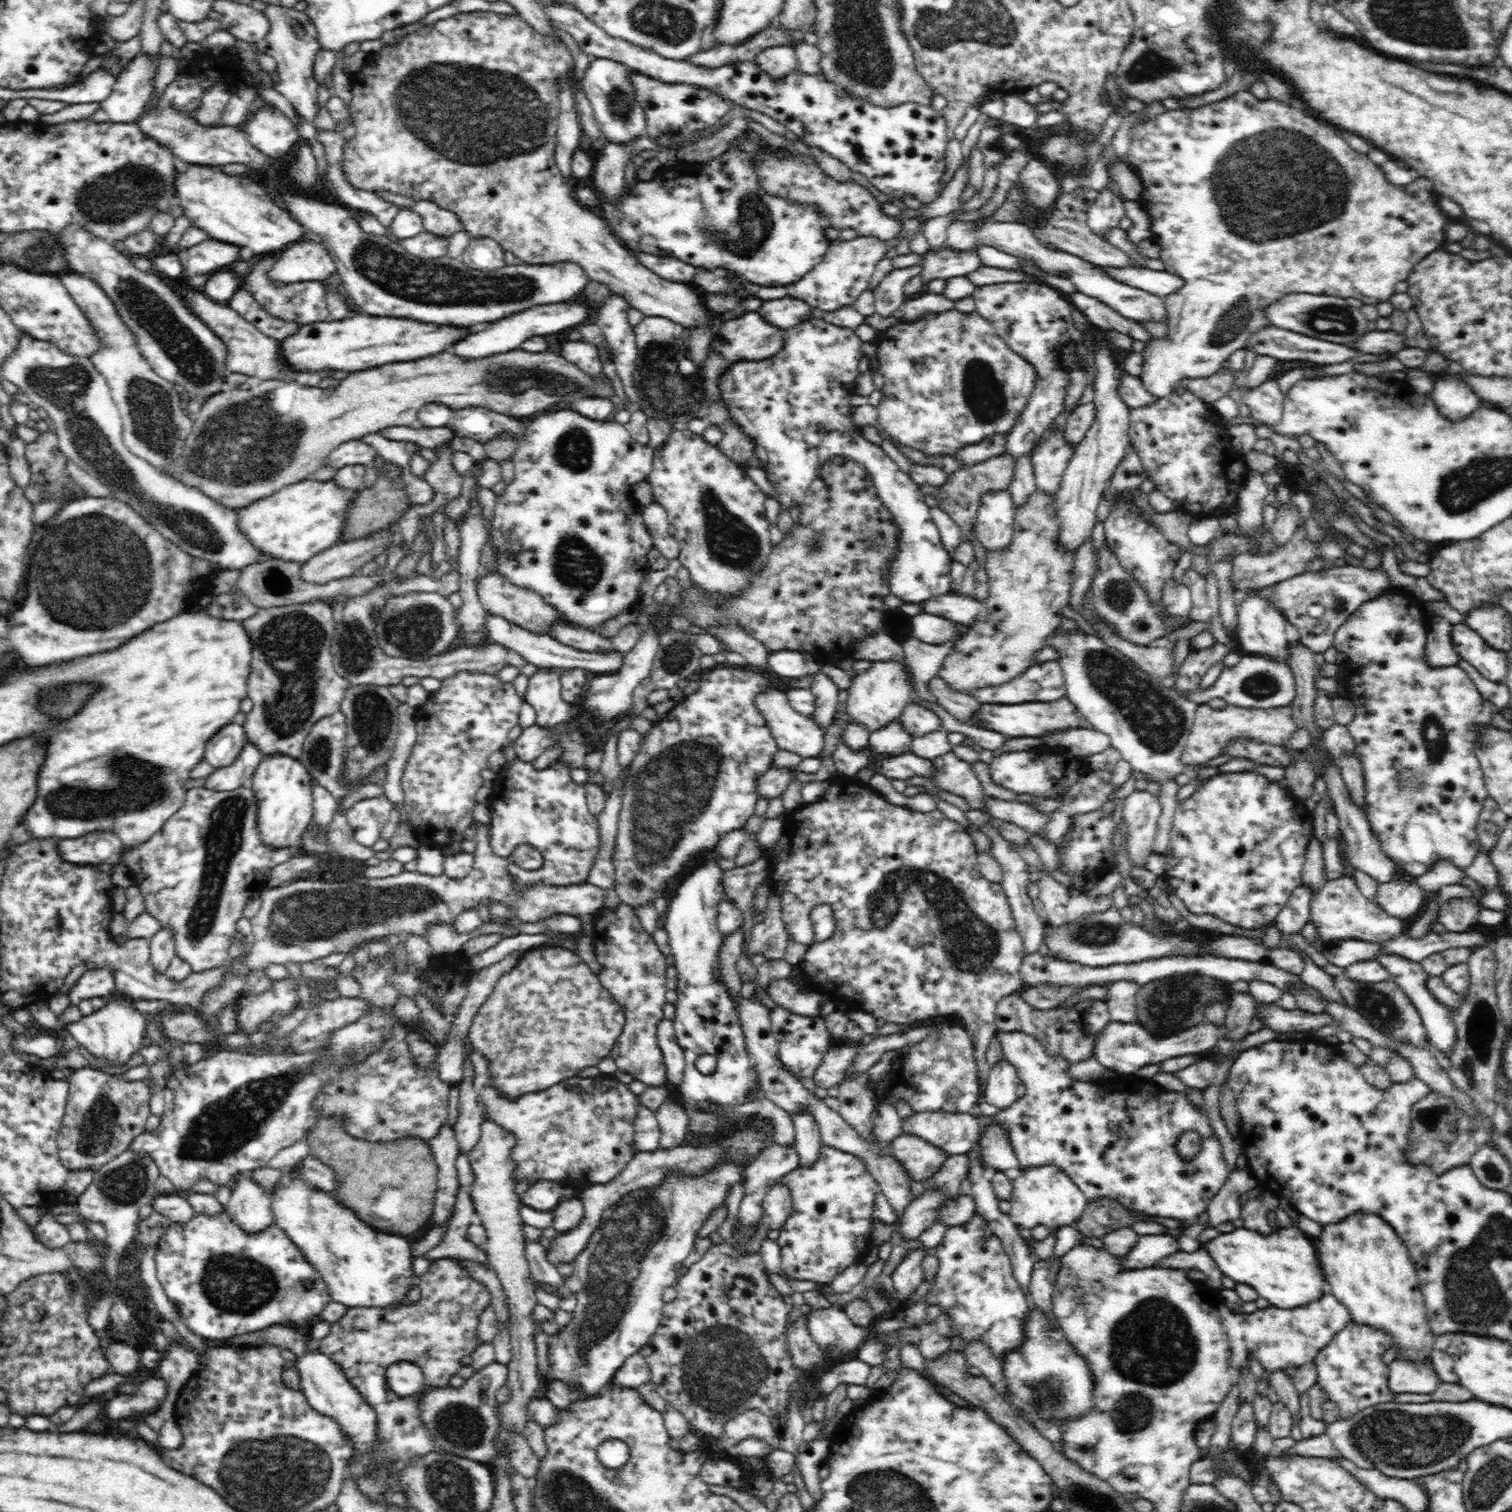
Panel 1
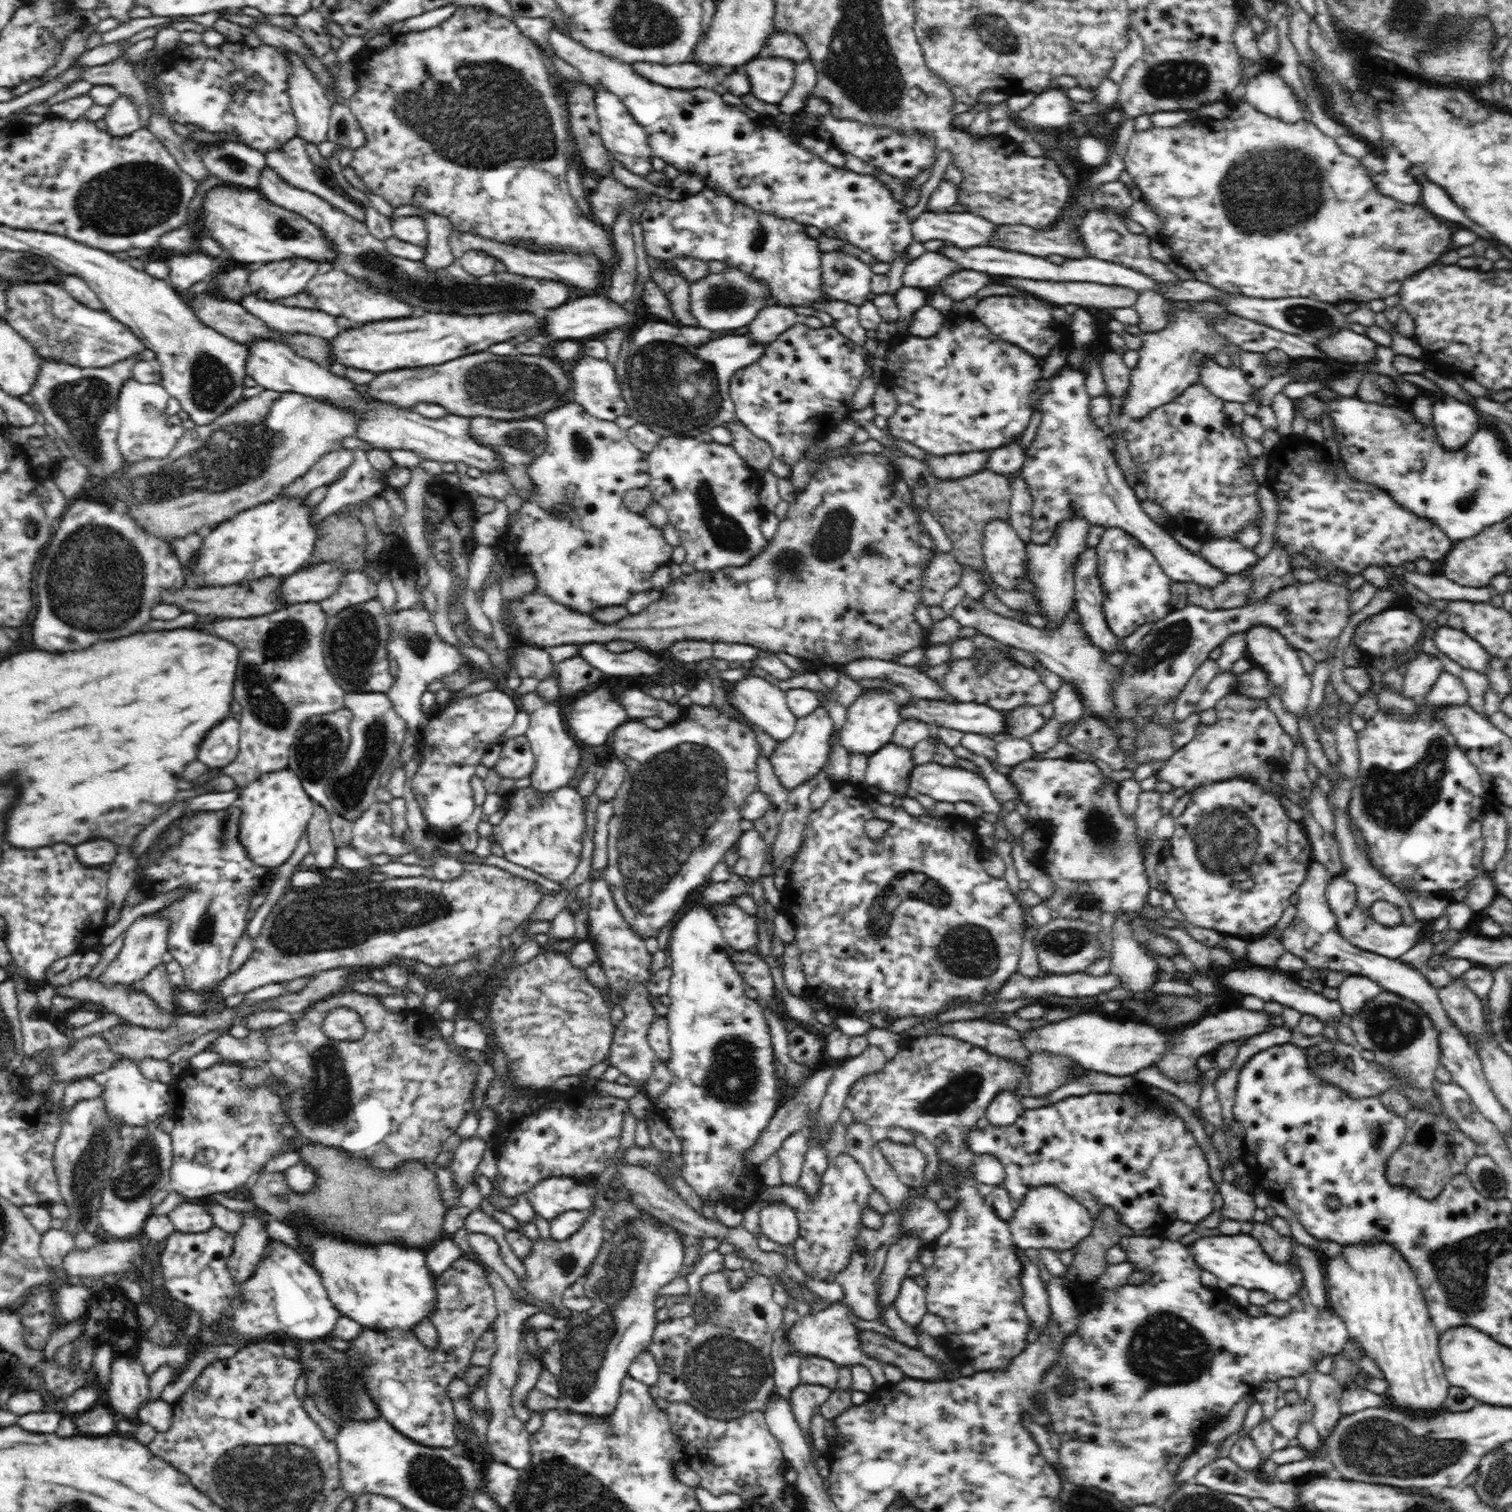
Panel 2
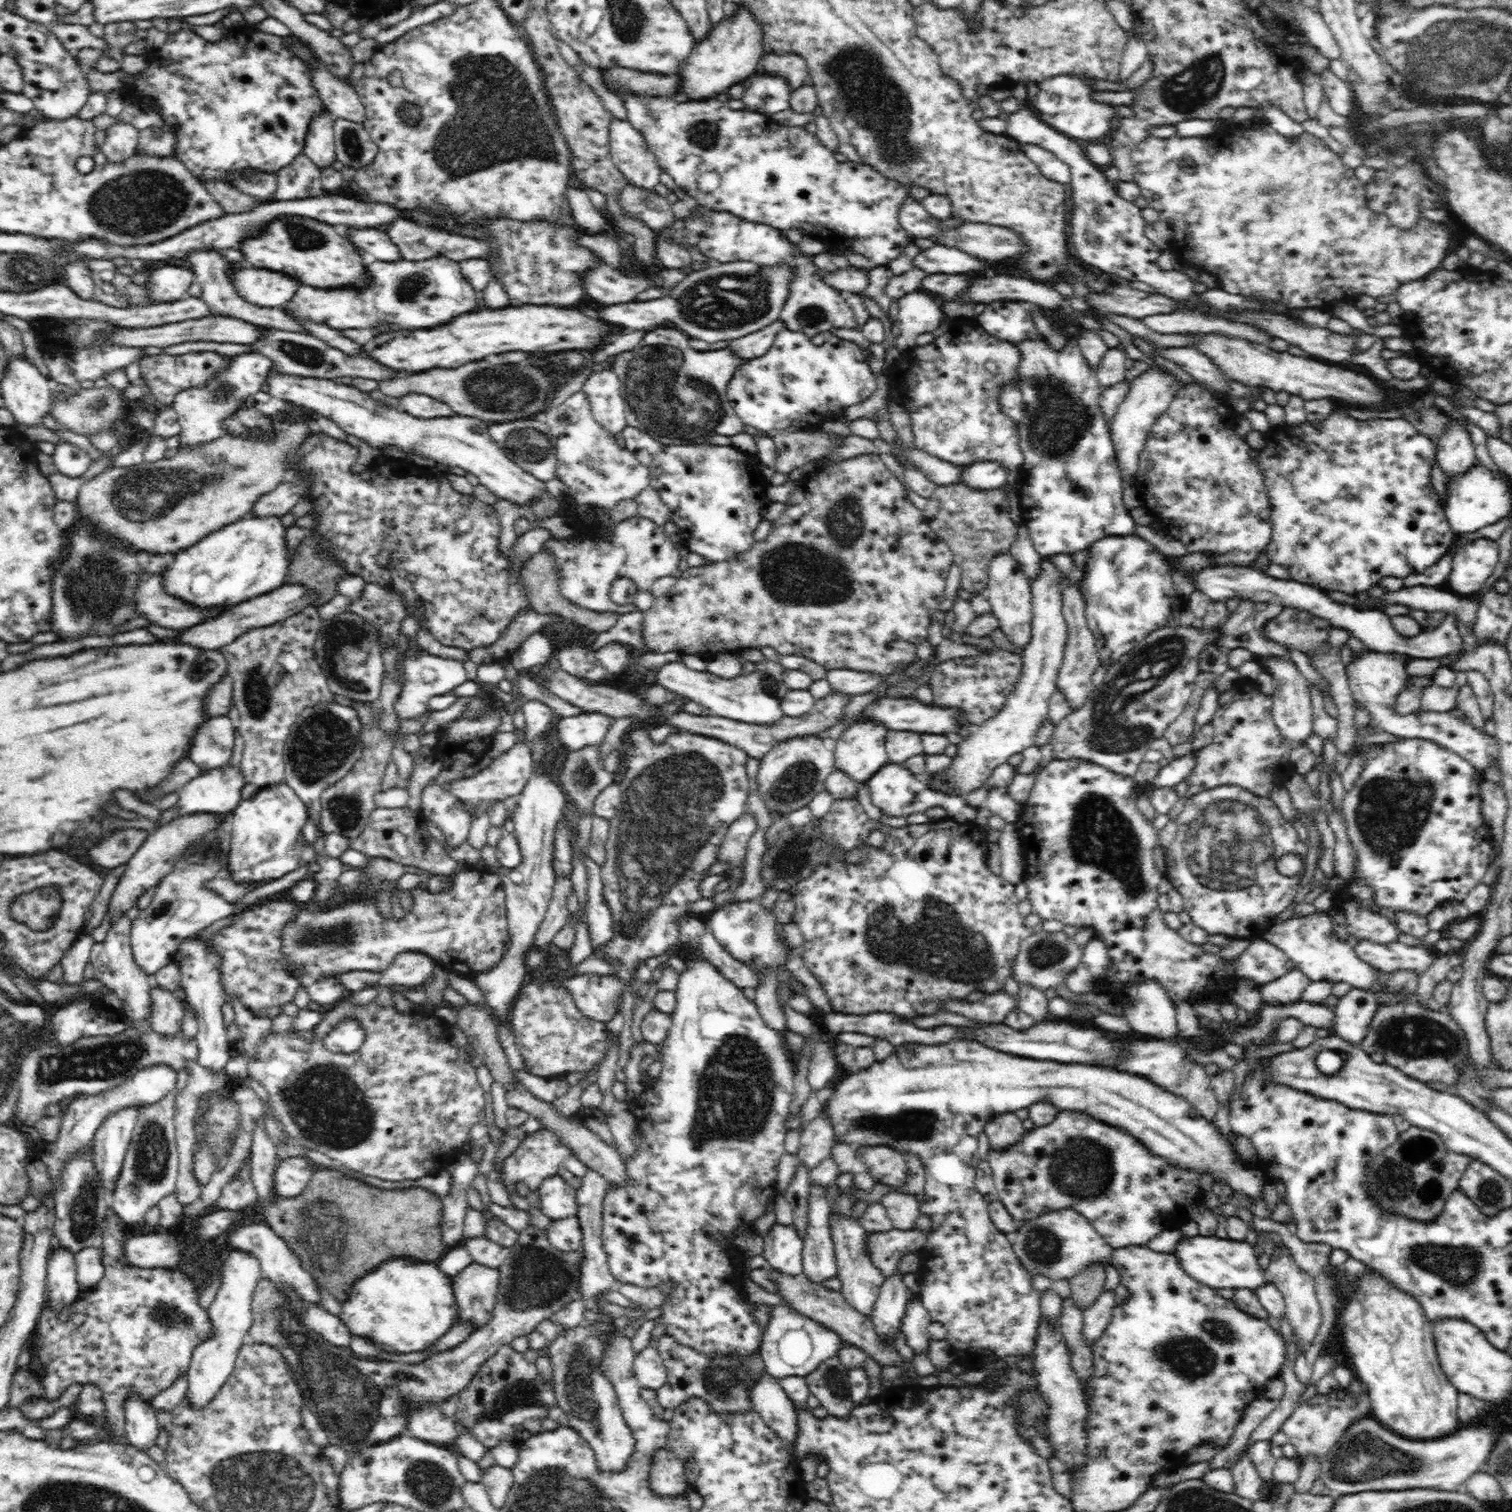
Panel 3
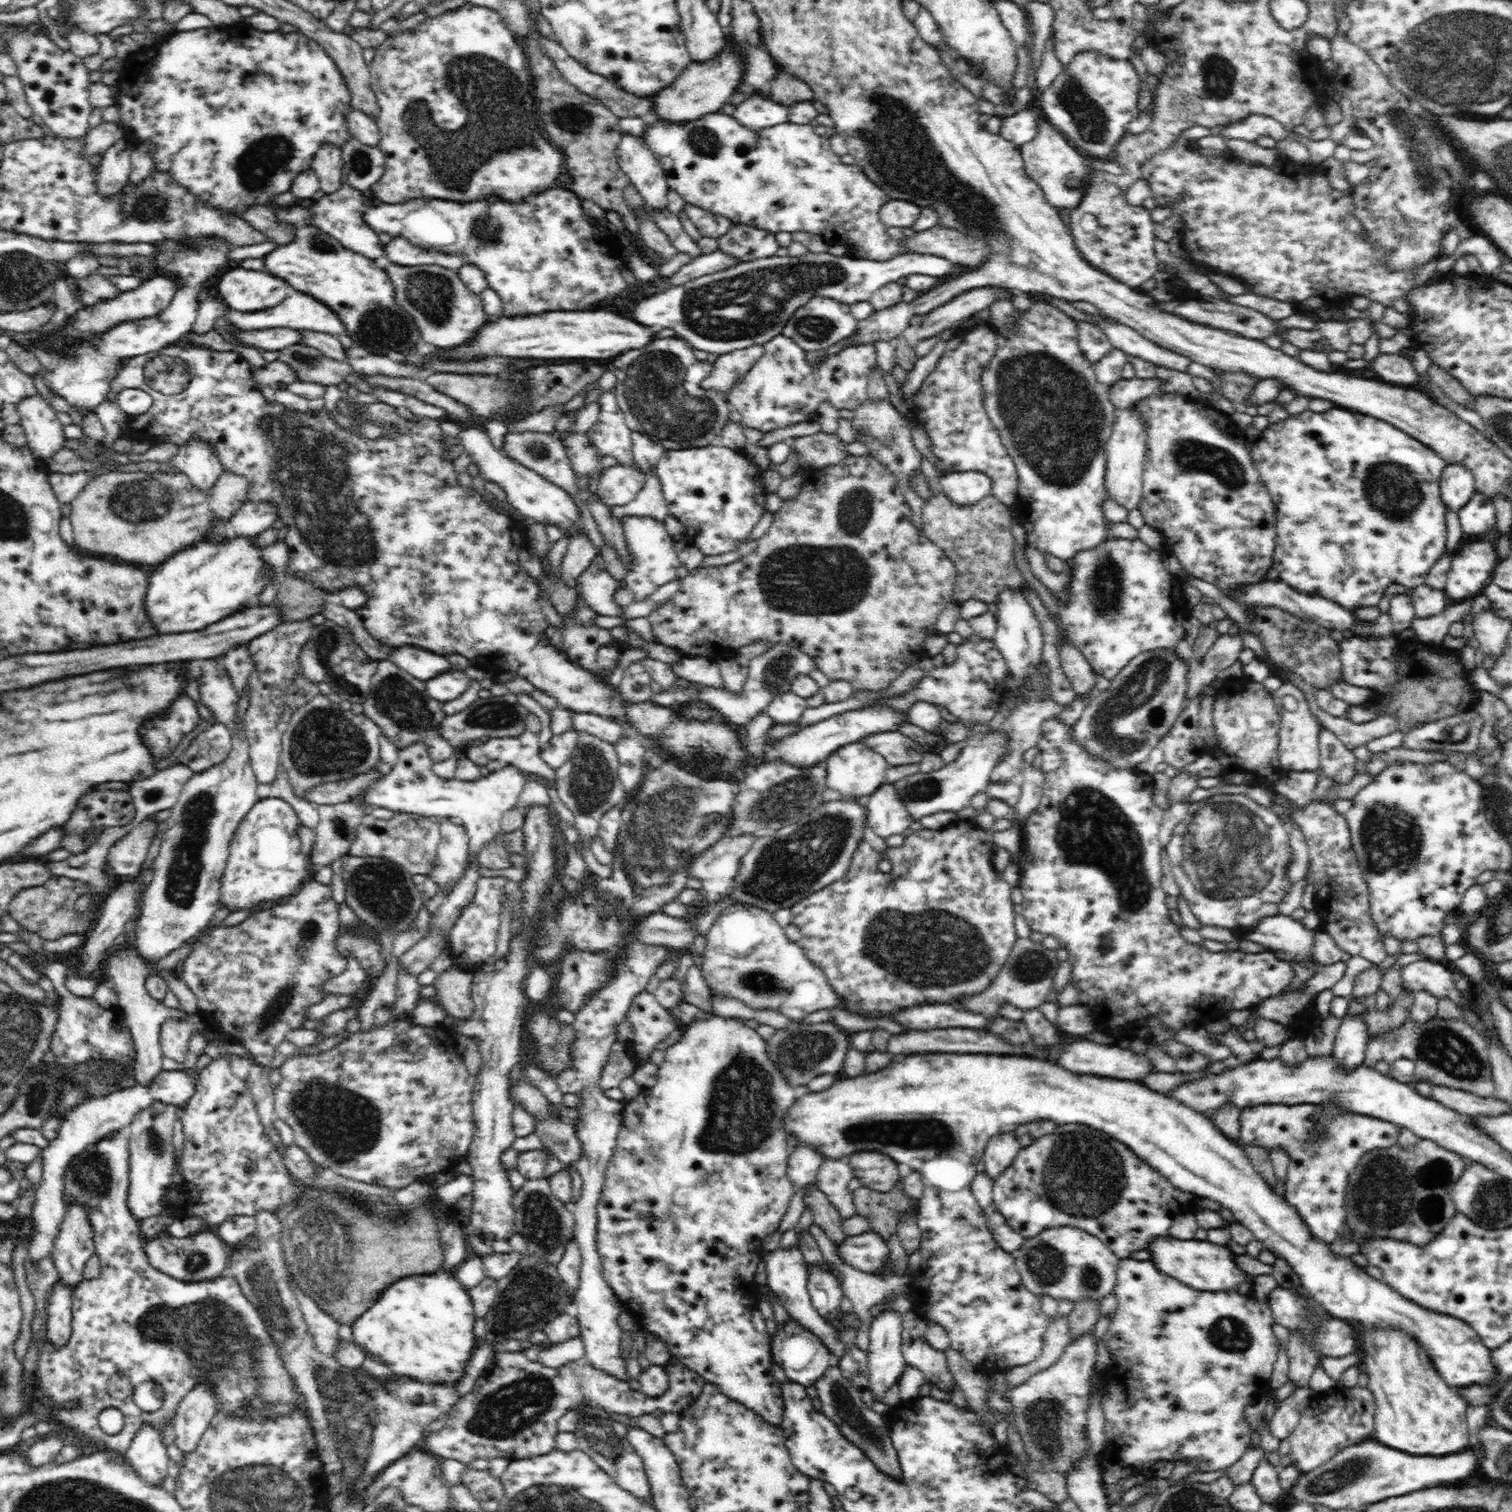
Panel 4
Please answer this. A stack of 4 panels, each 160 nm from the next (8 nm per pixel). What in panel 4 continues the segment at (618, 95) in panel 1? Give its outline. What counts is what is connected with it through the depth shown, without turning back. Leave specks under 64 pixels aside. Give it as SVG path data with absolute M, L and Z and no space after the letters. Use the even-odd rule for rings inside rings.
M622 134L616 156L620 169L627 174L631 185L644 198L646 205L656 211L666 209L669 185L660 161L643 137Z

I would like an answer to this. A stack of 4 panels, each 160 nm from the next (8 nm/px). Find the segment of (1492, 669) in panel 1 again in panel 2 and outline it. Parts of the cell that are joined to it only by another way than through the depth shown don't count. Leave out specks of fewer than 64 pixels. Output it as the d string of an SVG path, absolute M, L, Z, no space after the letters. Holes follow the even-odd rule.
M1448 625L1438 626L1434 631L1436 648L1464 669L1486 674L1490 670L1492 654L1488 654L1482 645L1465 633L1464 629L1454 629Z

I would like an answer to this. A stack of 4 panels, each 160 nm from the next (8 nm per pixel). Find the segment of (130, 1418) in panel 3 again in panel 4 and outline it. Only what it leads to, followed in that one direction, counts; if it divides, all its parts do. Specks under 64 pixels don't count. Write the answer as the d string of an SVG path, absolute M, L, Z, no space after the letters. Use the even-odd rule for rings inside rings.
M140 1426L125 1457L148 1486L158 1486L168 1476L169 1457L157 1428Z

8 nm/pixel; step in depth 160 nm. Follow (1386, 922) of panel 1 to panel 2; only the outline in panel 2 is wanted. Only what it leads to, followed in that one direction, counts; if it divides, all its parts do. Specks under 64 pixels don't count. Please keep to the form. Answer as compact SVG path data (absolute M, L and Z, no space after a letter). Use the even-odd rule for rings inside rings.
M1344 876L1333 877L1325 888L1325 897L1328 905L1336 915L1338 928L1343 938L1350 942L1353 946L1380 954L1386 958L1399 958L1406 950L1410 950L1412 946L1419 942L1418 933L1426 928L1426 923L1418 920L1412 926L1398 924L1394 928L1388 928L1378 924L1369 914L1369 907L1362 904L1357 899L1355 886L1348 882Z

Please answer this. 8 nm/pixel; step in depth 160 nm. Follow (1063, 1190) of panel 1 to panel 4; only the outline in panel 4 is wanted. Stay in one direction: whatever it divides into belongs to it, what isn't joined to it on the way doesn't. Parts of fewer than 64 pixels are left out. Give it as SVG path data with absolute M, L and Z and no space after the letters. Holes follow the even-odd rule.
M1062 1226L1060 1228L1046 1228L1040 1234L1025 1239L1022 1248L1011 1253L1016 1261L1016 1269L1021 1277L1022 1286L1028 1291L1041 1297L1048 1294L1056 1300L1084 1300L1089 1298L1100 1302L1106 1294L1114 1293L1117 1284L1117 1269L1120 1259L1098 1237L1080 1228Z

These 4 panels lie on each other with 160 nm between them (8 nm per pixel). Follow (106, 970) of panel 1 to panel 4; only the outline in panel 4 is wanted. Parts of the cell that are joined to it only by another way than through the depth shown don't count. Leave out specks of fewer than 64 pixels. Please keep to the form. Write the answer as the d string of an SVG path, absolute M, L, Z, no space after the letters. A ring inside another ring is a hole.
M218 657L216 659L200 660L195 663L195 672L200 687L200 700L212 713L217 723L222 723L222 725L228 727L228 731L232 734L232 748L227 759L221 762L219 766L209 768L201 773L195 773L186 782L178 802L172 806L172 812L164 821L163 841L153 864L153 878L150 880L150 884L145 887L140 900L139 919L131 940L134 948L147 962L151 960L158 962L160 959L167 957L173 950L180 948L186 942L192 942L211 928L209 924L212 917L216 914L216 910L222 907L219 895L221 878L227 865L234 831L238 828L242 818L246 816L246 812L250 812L251 806L261 800L256 794L259 783L250 765L251 760L248 743L243 732L243 722L241 723L241 720L237 718L238 692L229 676L229 672L224 669L222 664L217 662L218 660Z

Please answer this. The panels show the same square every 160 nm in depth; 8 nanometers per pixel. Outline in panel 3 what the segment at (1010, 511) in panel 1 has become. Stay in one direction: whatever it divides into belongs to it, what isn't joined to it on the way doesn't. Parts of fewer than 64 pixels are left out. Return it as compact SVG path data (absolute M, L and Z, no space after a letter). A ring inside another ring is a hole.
M1010 552L998 554L988 566L988 584L984 591L991 604L991 612L998 619L999 628L1014 646L1023 649L1032 636L1032 595L1030 580Z

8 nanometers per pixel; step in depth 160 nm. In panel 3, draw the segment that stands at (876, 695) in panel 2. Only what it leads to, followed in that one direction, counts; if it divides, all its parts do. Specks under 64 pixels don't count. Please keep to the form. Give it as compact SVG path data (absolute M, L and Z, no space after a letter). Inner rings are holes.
M858 718L850 725L834 748L835 768L857 783L866 783L889 762L885 747L888 729L882 723Z

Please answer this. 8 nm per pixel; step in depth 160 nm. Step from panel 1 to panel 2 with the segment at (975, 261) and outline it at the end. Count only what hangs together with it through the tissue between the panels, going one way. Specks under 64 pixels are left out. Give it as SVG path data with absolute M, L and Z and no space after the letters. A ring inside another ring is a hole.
M926 252L919 258L908 262L902 275L903 286L919 289L936 286L944 278L958 272L961 268L958 262L950 260L936 252Z

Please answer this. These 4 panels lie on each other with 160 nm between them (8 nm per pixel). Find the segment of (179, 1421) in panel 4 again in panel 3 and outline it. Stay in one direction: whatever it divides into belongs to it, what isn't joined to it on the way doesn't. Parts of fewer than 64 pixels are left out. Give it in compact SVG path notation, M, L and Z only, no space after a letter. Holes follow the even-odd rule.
M230 1249L222 1260L222 1285L208 1308L208 1317L212 1321L214 1332L208 1340L194 1348L187 1371L188 1389L185 1398L193 1408L204 1408L232 1374L240 1347L248 1340L253 1324L251 1300L255 1285L263 1277L260 1261L253 1254Z

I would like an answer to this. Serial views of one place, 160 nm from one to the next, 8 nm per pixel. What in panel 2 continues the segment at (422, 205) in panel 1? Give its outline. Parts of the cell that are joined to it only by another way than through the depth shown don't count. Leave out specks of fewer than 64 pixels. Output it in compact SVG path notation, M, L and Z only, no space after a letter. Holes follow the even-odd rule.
M414 205L400 206L394 209L394 215L390 219L416 216L423 220L424 225L426 225L427 232L429 232L430 246L428 246L426 256L421 261L425 264L427 270L444 268L444 266L450 266L450 264L458 262L452 255L449 246L450 236L456 230L449 219L424 211L424 209Z

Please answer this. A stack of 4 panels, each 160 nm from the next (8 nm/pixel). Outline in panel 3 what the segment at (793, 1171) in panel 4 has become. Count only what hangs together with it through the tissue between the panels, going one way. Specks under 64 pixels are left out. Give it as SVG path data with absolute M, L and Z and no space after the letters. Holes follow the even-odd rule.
M825 1108L810 1122L803 1124L798 1148L798 1160L810 1171L816 1168L827 1157L831 1156L831 1149L835 1146L836 1134L834 1127L827 1120Z

